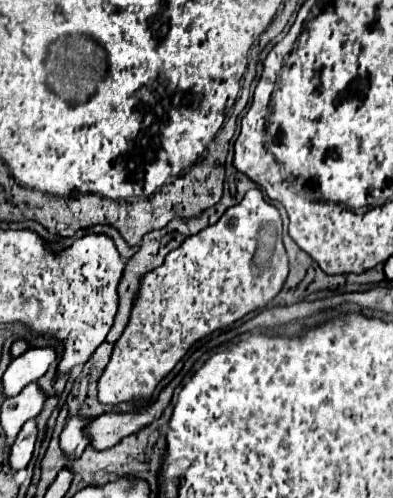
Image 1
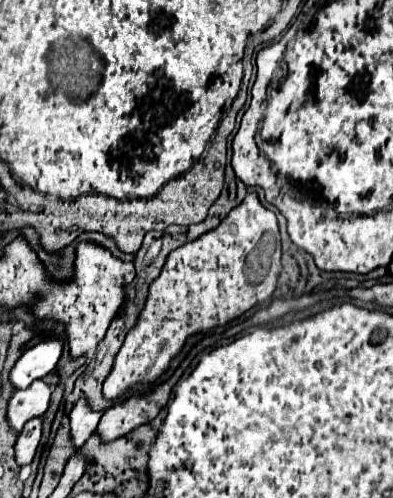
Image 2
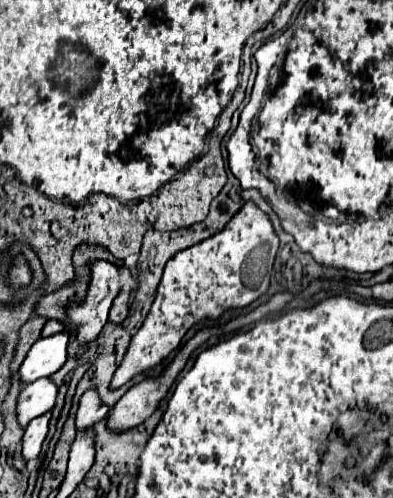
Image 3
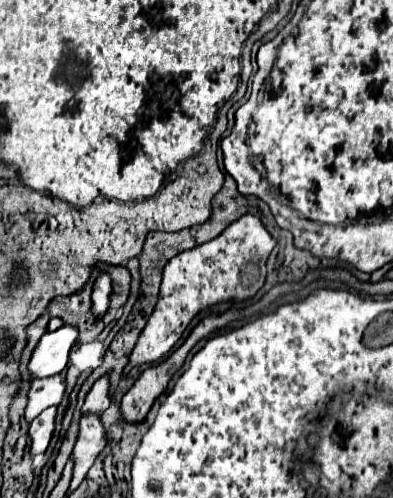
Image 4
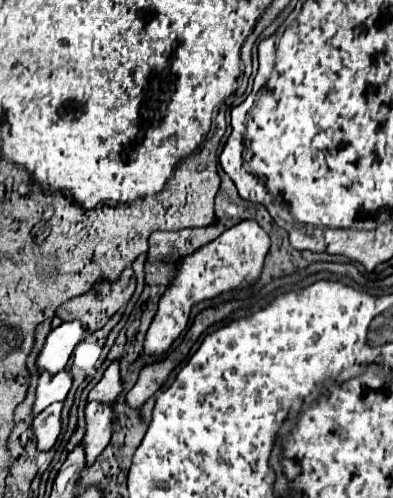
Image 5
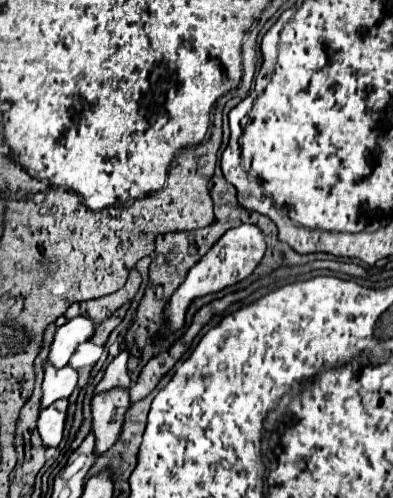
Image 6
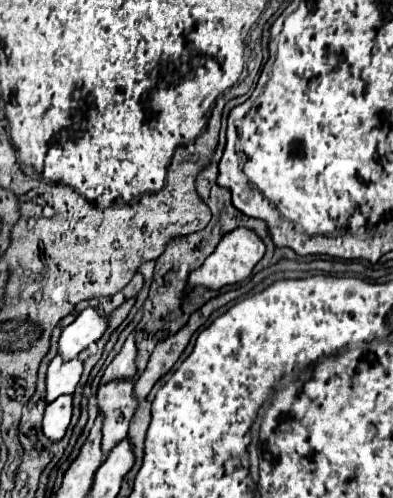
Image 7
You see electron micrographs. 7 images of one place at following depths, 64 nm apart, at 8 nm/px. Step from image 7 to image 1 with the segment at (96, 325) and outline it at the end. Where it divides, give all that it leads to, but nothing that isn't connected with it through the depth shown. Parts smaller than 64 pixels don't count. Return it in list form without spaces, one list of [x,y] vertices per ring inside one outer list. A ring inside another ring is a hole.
[[[28,348],[6,368],[2,376],[2,394],[6,398],[20,394],[20,390],[30,382],[36,382],[54,360],[56,352],[52,348]]]

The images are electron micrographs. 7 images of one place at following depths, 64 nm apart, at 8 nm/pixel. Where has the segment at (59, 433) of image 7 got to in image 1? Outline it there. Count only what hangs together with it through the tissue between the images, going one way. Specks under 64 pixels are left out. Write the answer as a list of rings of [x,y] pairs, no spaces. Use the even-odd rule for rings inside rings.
[[[28,420],[22,426],[22,430],[20,430],[16,442],[12,444],[12,450],[10,450],[10,462],[8,464],[14,472],[24,470],[28,466],[32,452],[34,452],[34,442],[36,442],[36,422]]]

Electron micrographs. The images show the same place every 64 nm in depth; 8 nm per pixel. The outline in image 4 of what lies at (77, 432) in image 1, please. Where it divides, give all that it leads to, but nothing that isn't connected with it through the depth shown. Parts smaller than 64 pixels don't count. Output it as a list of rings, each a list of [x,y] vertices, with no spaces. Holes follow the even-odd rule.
[[[100,378],[92,390],[86,394],[84,406],[82,406],[82,414],[102,414],[106,408],[110,406],[110,398],[108,398],[108,378]]]

